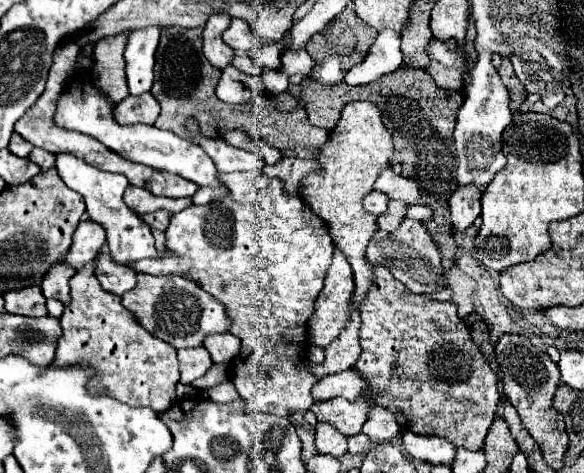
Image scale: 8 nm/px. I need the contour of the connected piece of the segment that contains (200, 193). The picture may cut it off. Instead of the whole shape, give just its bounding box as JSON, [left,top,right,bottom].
[192,187,228,205]

